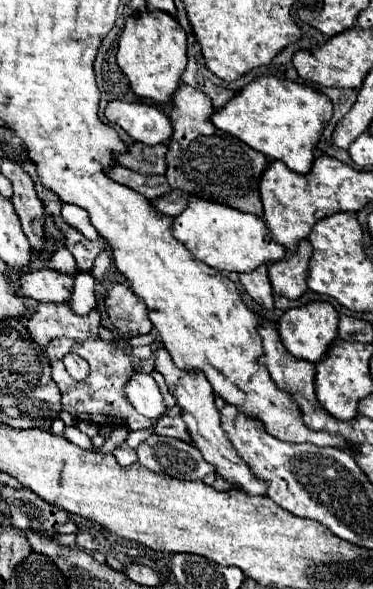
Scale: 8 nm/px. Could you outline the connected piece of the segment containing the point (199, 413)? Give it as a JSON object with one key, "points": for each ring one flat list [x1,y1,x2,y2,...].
{"points":[[159,345,155,349,155,369,165,377,167,389,169,393,175,397,177,407,181,409,181,419,187,425,187,431,193,439,193,445,201,451,203,459,207,463,211,463,215,467,215,473,219,477,223,477,225,481,231,483,231,487,255,497,265,497,267,495,267,481,255,477,255,473,251,471,251,467,247,467,247,463,243,463,243,459,237,455,235,447,231,445,231,441,227,441,227,433,221,427,221,417,219,417,219,409,215,407,215,393,211,383,207,381,207,377,203,377,199,371,183,371,179,369,169,351,165,349,165,345]]}

